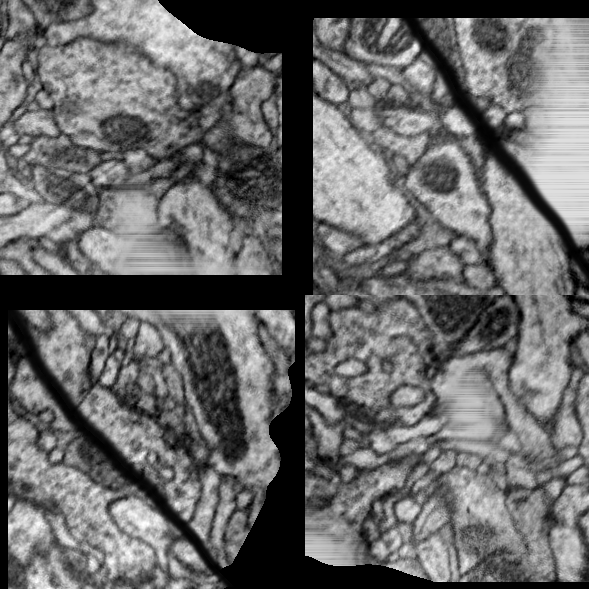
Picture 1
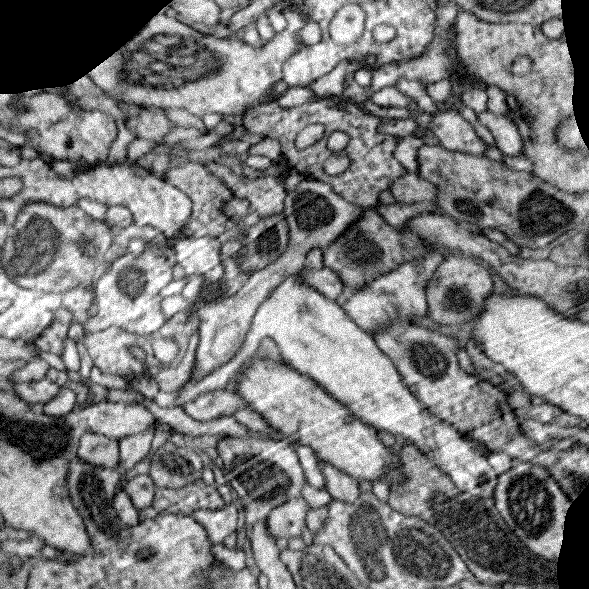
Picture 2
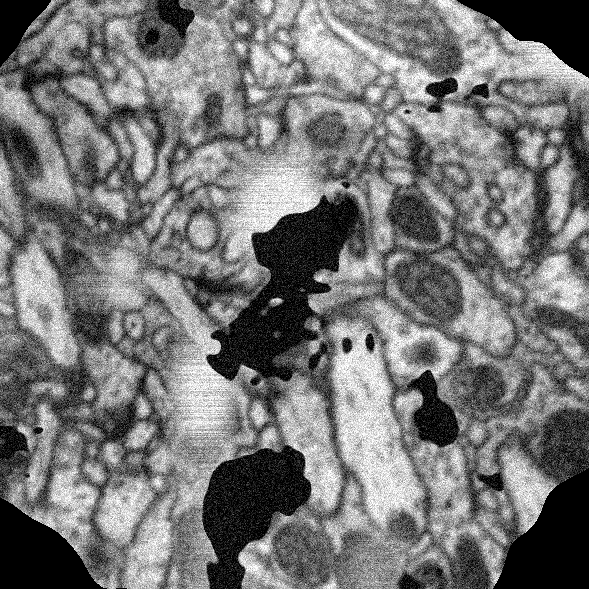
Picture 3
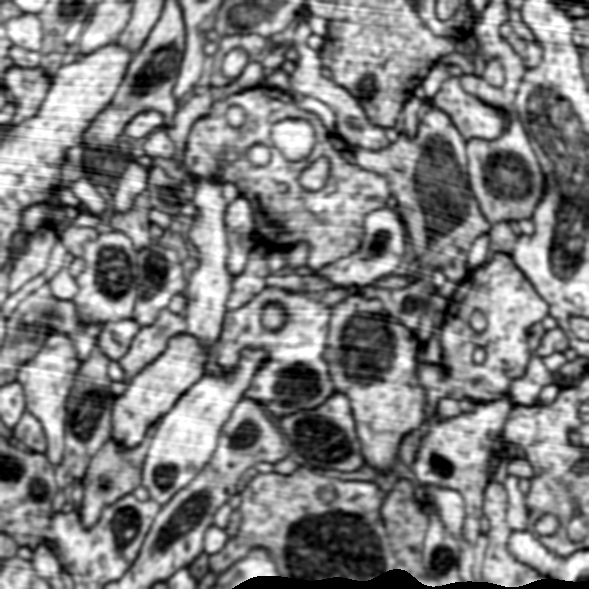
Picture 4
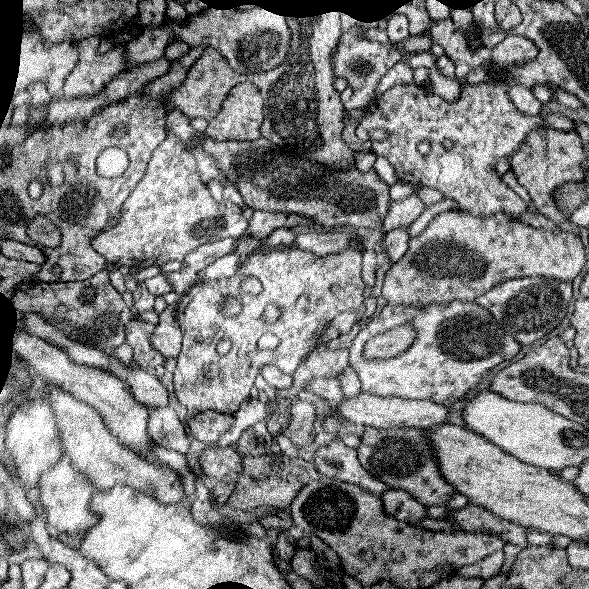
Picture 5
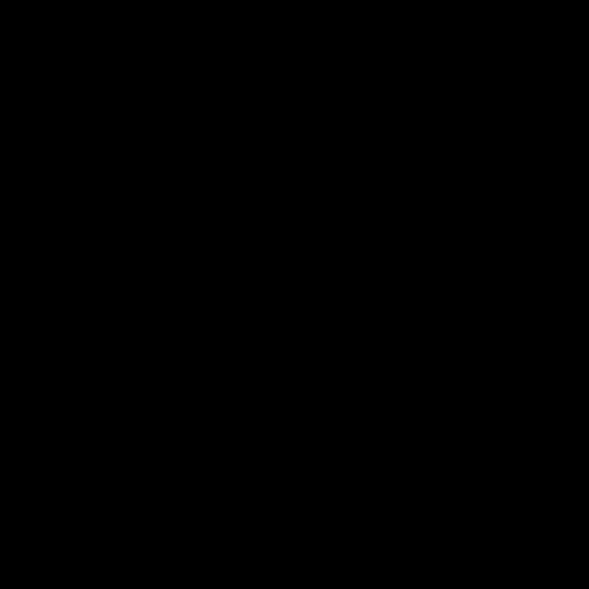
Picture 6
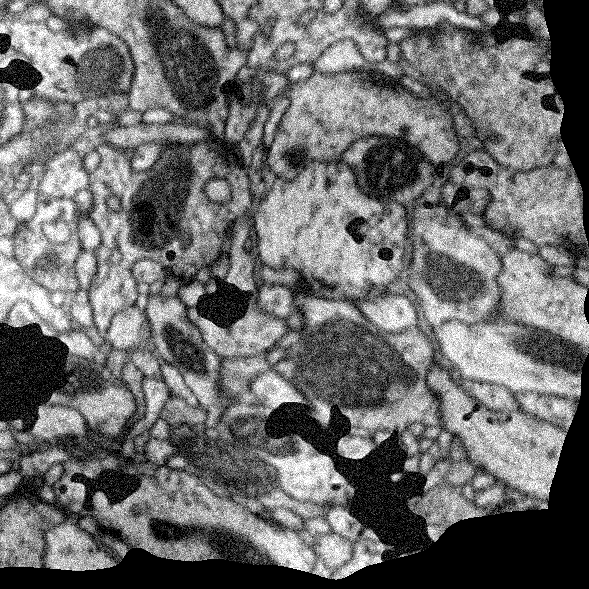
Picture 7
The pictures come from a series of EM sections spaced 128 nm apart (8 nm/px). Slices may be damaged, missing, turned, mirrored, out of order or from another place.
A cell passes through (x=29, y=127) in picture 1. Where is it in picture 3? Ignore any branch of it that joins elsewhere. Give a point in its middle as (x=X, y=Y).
(x=162, y=401)

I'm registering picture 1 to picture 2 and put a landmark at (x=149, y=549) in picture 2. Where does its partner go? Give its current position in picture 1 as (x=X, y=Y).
(x=124, y=129)

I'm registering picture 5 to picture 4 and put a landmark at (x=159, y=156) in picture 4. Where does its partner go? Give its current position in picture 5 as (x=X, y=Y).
(x=216, y=434)

